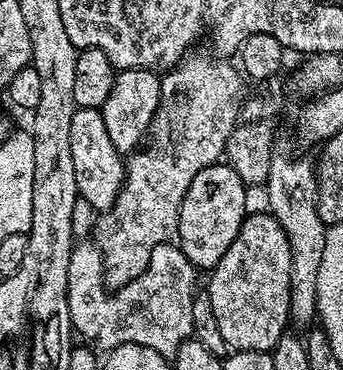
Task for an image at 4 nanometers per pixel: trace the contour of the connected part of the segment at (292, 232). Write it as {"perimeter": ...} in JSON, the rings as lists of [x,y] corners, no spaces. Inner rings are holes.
{"perimeter":[[[291,154],[271,155],[271,168],[265,183],[267,190],[267,206],[269,213],[285,228],[289,240],[291,253],[291,271],[289,284],[291,285],[291,317],[290,321],[316,321],[317,308],[317,276],[321,269],[321,259],[325,253],[325,236],[327,225],[321,220],[317,212],[317,176],[316,163],[307,158],[294,158]]]}

